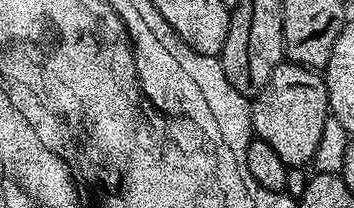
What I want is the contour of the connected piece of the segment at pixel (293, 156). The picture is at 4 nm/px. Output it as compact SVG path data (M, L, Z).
M283 62L277 70L268 78L264 90L252 100L252 122L254 123L254 135L263 140L276 150L282 161L291 168L301 168L309 165L309 160L318 152L322 144L322 135L326 132L326 120L328 121L328 109L330 99L326 96L325 79L317 71L302 68L298 64Z

